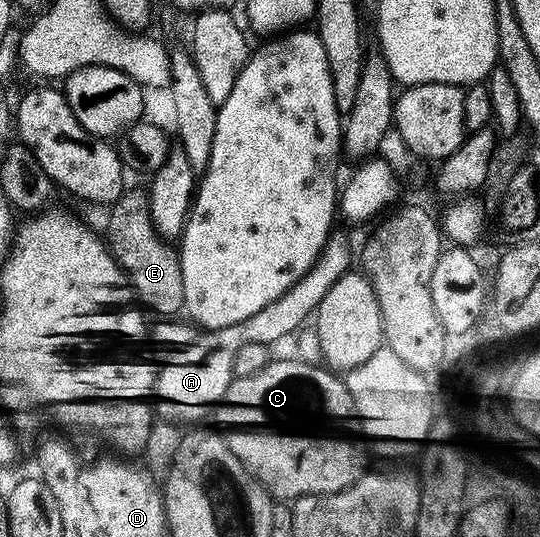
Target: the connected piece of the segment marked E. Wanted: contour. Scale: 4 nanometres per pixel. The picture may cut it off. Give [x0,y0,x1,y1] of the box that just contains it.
[104,190,185,316]

